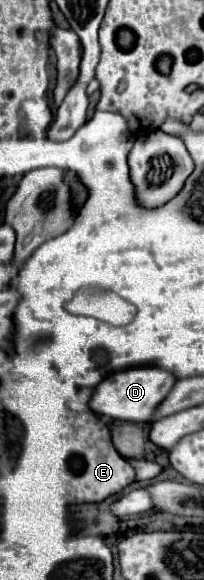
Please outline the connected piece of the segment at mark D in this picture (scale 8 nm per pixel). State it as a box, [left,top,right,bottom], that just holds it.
[89,366,175,422]

